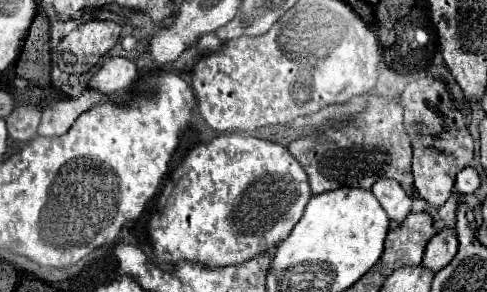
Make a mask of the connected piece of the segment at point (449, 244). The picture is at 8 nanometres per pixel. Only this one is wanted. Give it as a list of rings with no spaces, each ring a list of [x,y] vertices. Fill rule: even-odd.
[[[444,228],[428,242],[422,266],[432,270],[432,272],[438,272],[438,270],[442,270],[444,266],[448,266],[452,262],[456,252],[458,252],[456,232],[452,228]]]

